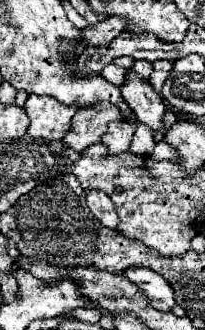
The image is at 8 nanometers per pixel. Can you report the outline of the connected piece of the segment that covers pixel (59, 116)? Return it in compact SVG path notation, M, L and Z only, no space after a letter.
M29 95L23 109L31 121L27 133L45 141L61 141L71 127L71 117L77 113L75 105L67 107L53 97L41 95Z

